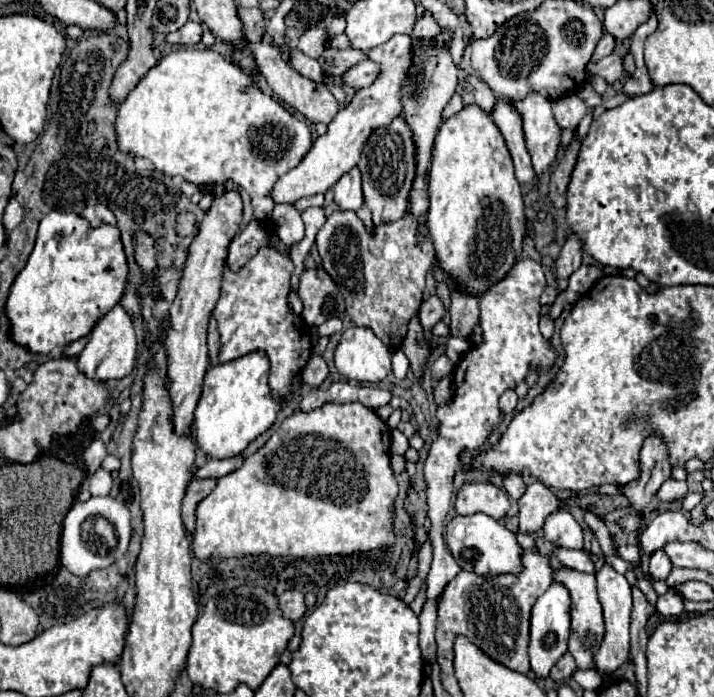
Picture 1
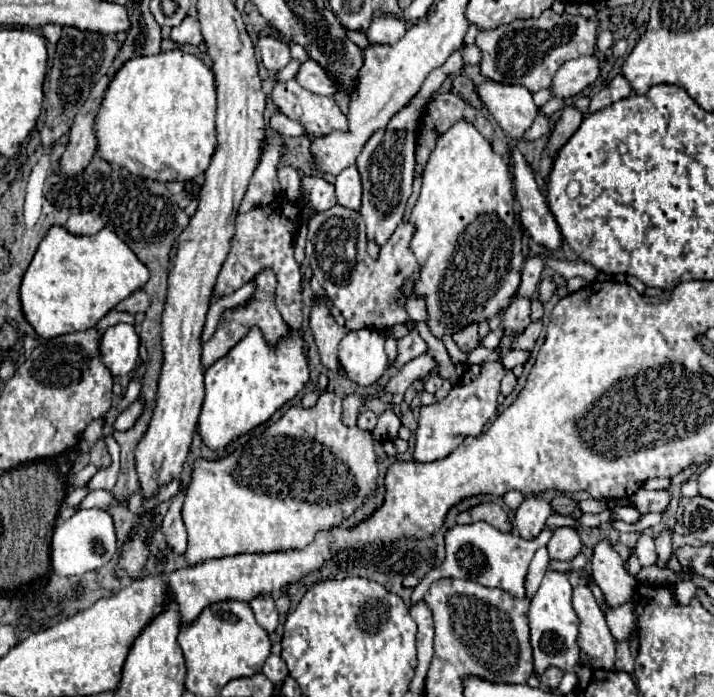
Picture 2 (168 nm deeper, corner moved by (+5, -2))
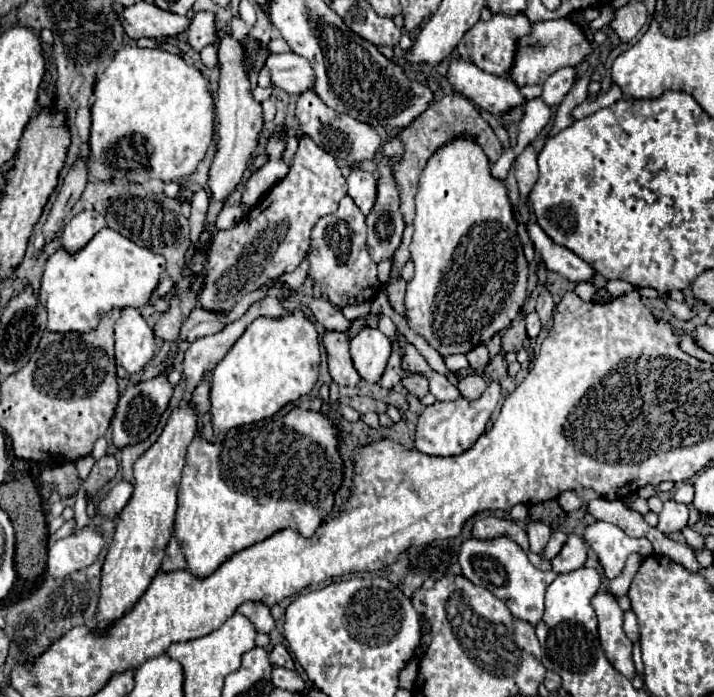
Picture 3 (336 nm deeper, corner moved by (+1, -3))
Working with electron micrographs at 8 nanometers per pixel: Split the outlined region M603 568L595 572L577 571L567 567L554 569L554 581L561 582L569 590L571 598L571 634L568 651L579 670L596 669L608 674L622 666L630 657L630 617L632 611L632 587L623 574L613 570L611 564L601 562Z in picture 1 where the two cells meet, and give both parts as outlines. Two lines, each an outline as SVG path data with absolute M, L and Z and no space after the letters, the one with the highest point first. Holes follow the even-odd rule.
M601 562L603 568L595 570L596 587L599 603L601 603L606 632L601 647L594 657L596 670L608 674L622 666L630 657L630 617L632 611L632 587L623 574L613 570L611 564Z
M567 567L554 569L554 581L561 582L569 590L571 598L571 634L568 640L568 651L575 659L579 670L596 669L594 657L601 647L606 632L604 615L599 603L596 587L596 573L577 571Z

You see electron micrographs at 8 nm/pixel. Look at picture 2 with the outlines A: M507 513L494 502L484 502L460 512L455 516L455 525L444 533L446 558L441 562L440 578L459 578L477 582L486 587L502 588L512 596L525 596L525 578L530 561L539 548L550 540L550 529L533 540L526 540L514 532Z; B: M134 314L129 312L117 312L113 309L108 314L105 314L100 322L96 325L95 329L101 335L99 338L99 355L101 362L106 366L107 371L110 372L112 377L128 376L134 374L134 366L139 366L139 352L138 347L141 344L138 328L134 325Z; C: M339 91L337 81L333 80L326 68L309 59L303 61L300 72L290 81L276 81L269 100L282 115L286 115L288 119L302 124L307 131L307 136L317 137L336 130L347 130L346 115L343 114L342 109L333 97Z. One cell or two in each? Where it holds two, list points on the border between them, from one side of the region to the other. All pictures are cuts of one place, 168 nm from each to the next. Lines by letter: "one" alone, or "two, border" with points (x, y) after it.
A: two, border (455, 523), (462, 524), (483, 520), (502, 531), (513, 531)
B: two, border (133, 325), (120, 321), (111, 325), (101, 335)
C: two, border (295, 76), (302, 85), (311, 91), (332, 96)

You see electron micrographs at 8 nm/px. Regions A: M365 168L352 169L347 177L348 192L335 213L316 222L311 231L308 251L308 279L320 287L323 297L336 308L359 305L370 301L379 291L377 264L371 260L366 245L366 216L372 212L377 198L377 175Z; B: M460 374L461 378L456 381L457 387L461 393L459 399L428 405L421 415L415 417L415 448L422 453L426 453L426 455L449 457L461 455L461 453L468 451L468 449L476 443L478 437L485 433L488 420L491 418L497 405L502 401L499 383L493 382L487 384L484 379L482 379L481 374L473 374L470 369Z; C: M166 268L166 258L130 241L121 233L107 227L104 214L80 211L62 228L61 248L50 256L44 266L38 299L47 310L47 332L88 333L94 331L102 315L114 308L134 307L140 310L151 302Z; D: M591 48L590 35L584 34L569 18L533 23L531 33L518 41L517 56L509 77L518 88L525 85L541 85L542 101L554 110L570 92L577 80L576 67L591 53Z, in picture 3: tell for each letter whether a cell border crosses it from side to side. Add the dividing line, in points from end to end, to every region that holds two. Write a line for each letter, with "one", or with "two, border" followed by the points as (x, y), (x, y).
A: two, border (347, 193), (355, 205), (365, 216)
B: two, border (487, 384), (481, 395), (475, 400), (467, 400), (463, 396), (461, 397)
C: two, border (106, 227), (104, 226), (73, 254), (69, 254), (61, 248)
D: two, border (575, 67), (563, 66), (558, 68), (541, 85)

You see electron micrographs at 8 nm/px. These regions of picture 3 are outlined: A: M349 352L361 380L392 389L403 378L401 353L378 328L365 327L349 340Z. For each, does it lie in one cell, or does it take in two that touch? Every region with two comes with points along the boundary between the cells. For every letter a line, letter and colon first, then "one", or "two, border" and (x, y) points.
A: two, border (394, 349), (388, 357), (379, 383)

